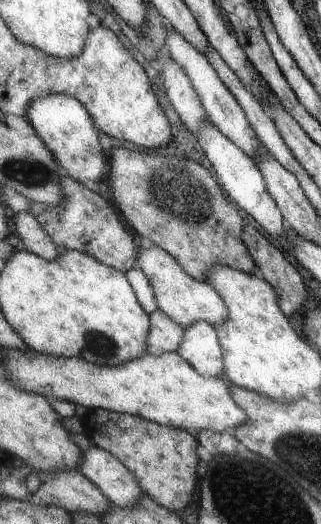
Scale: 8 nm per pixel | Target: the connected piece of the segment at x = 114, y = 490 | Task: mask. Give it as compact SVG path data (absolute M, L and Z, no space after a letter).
M96 445L83 452L83 462L78 470L99 486L114 505L131 507L144 493L122 461Z

